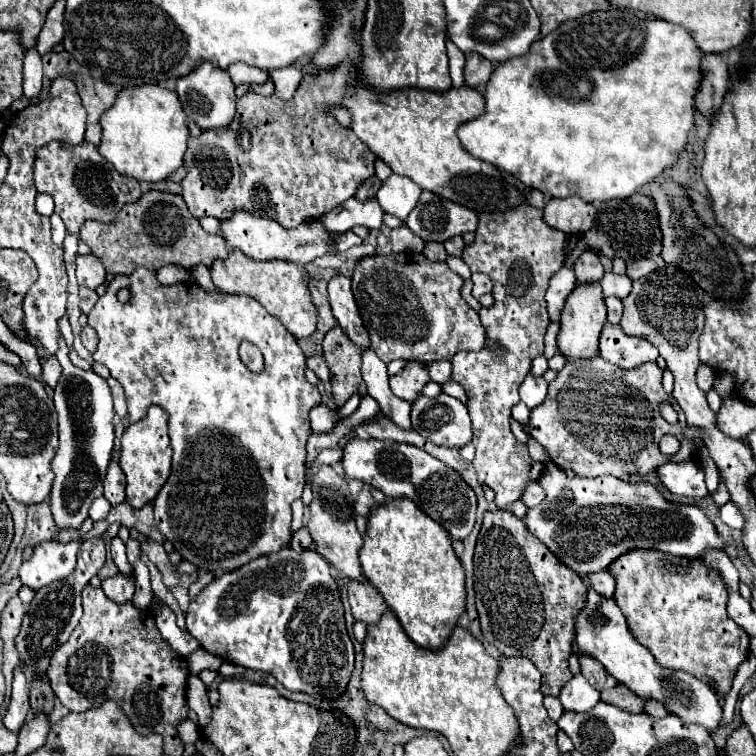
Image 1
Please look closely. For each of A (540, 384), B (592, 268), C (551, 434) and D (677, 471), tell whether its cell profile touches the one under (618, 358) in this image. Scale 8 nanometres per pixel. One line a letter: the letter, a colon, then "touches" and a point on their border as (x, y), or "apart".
A: apart
B: apart
C: touches (623, 368)
D: apart

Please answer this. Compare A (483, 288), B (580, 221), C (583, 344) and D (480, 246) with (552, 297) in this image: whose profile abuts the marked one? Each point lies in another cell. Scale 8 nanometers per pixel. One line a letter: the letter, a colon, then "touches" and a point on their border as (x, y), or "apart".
A: apart
B: apart
C: touches (565, 302)
D: touches (546, 291)

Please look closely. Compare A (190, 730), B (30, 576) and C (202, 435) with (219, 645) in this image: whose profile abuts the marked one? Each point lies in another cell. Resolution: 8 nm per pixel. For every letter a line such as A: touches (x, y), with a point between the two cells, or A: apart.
A: apart
B: apart
C: touches (256, 557)

